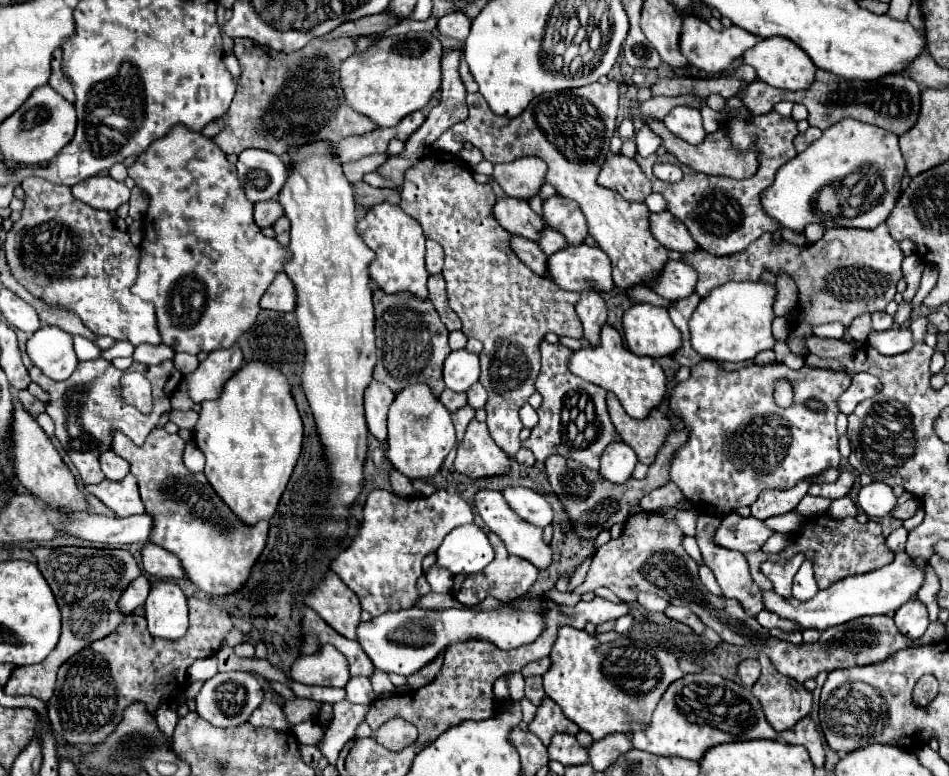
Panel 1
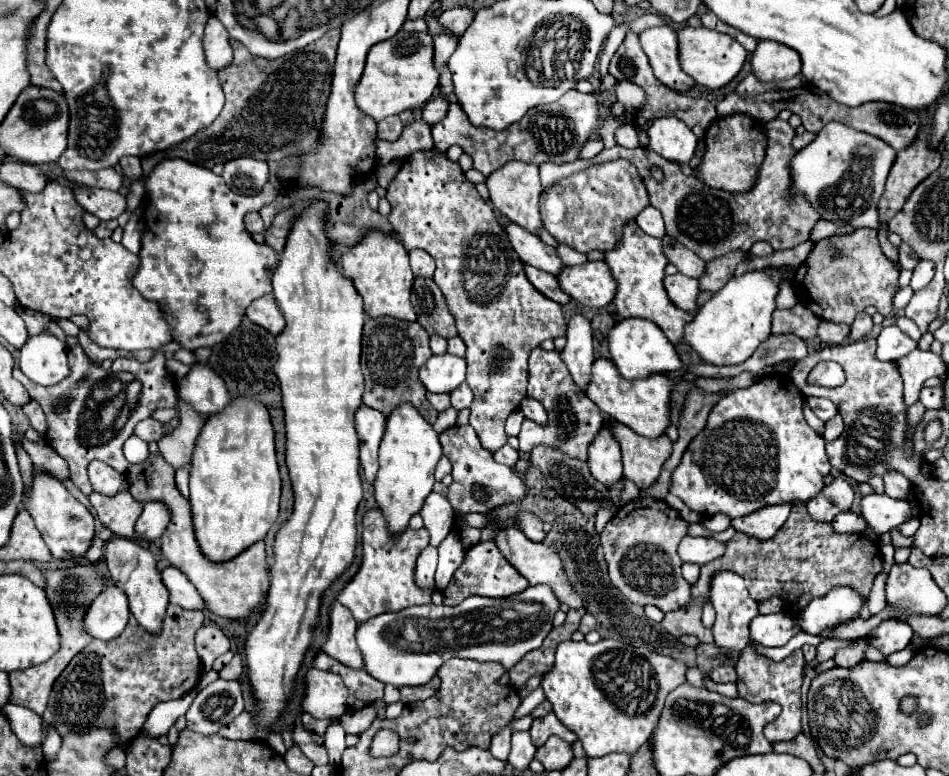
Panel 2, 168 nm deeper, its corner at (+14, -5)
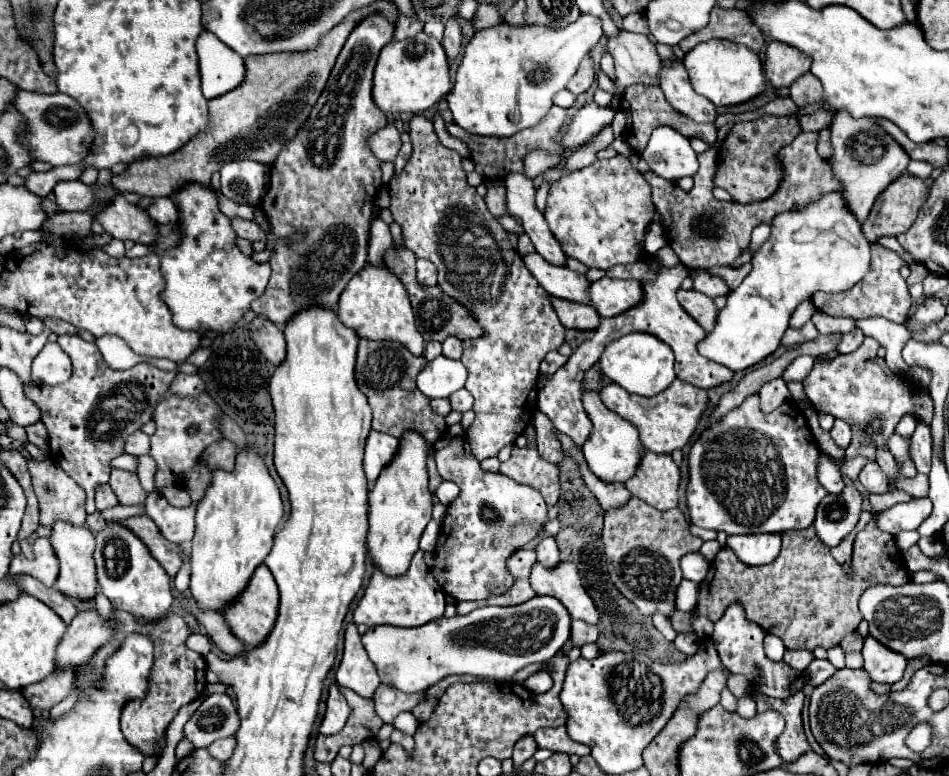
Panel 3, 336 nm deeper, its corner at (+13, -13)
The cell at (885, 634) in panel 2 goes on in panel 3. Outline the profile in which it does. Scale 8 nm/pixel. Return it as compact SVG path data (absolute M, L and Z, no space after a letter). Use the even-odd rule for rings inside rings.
M872 636L864 640L862 656L864 656L864 670L870 674L874 682L888 682L888 684L898 682L908 664L906 656L898 656L898 652L890 652L890 648L878 644L878 640L874 640Z

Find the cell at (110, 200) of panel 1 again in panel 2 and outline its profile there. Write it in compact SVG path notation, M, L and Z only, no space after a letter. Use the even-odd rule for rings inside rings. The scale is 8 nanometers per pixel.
M75 188L77 202L83 210L95 214L99 220L119 218L127 210L127 200L119 192L101 190L101 188Z

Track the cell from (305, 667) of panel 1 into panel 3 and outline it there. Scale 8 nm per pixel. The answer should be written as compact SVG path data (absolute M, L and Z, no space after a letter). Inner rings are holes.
M330 686L328 690L328 702L326 702L326 714L320 724L320 734L330 736L344 728L346 720L350 716L350 706L346 704L346 698L340 694L336 686Z

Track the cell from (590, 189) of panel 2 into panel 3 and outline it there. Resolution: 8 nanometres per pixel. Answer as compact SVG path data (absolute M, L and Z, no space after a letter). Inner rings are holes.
M628 158L596 160L550 186L544 216L564 254L588 268L606 270L616 264L632 264L644 248L644 234L654 218L652 190Z

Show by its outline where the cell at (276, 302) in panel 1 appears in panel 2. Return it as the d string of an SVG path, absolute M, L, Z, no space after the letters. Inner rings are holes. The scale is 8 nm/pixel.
M269 294L257 298L249 304L247 318L253 324L271 332L273 336L277 336L285 328L285 318L281 316L281 312L277 312L277 304L273 304L273 296L269 296Z

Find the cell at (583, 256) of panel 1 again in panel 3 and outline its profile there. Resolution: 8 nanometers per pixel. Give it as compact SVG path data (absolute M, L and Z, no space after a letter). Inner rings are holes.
M600 278L590 284L588 298L600 318L618 316L642 300L642 284L638 280Z

